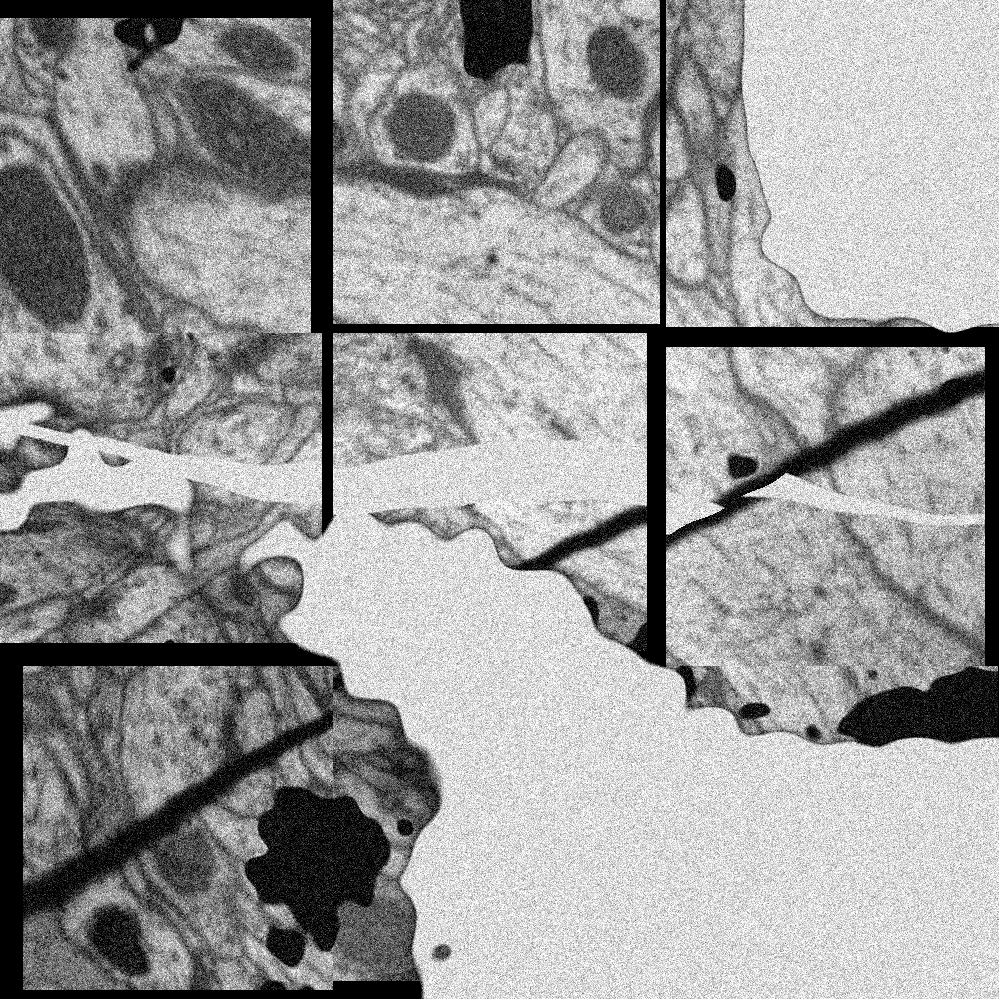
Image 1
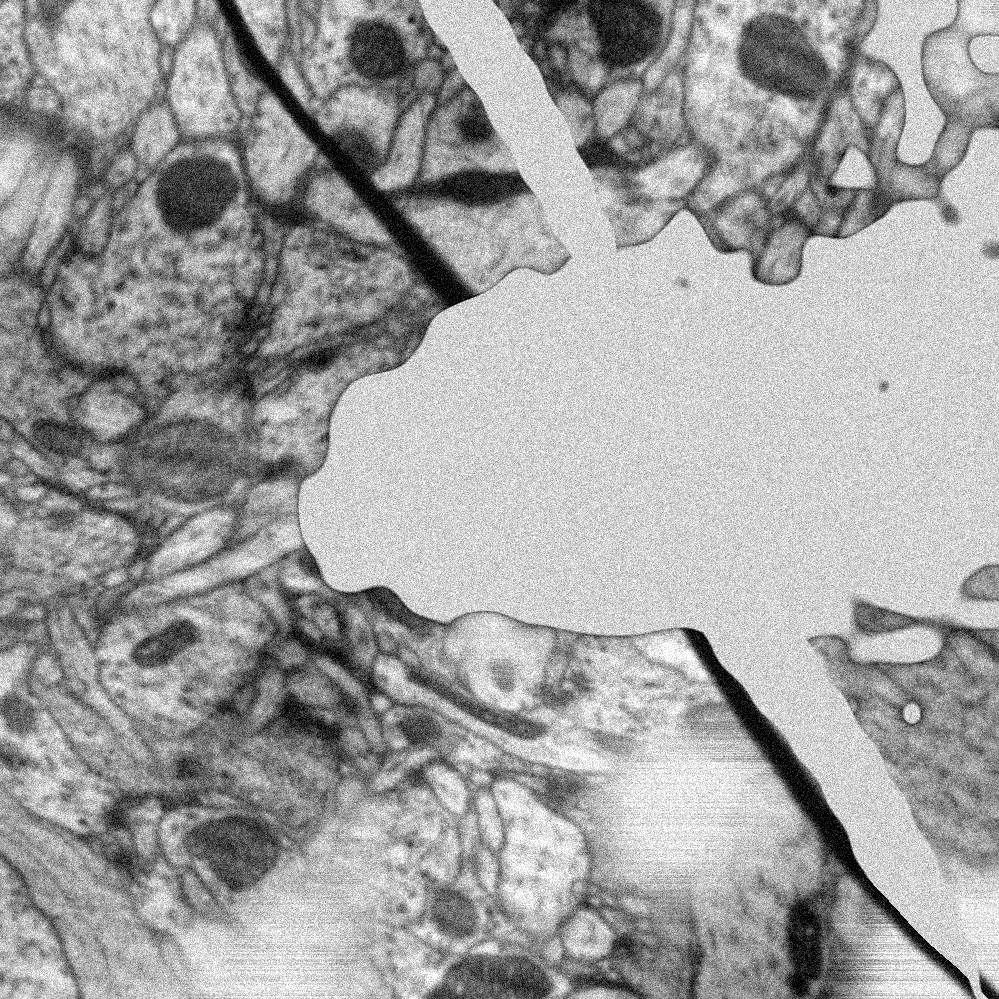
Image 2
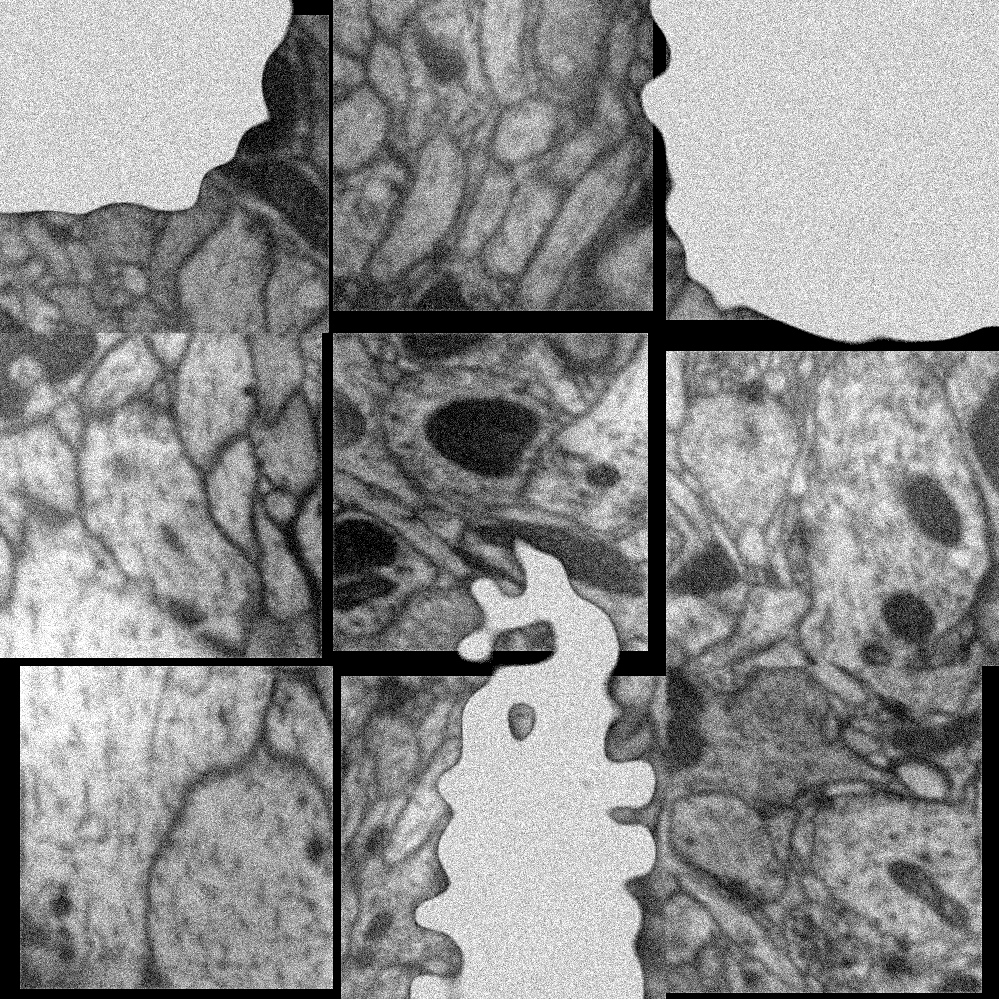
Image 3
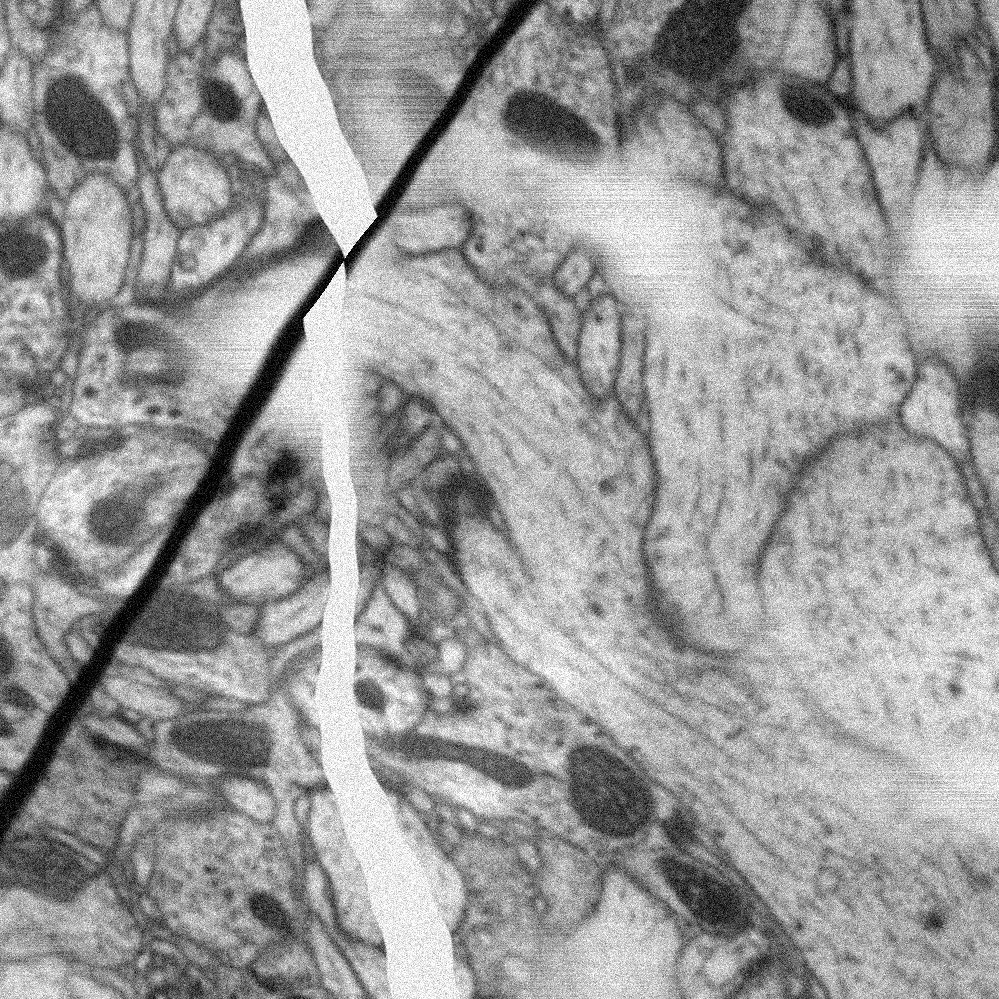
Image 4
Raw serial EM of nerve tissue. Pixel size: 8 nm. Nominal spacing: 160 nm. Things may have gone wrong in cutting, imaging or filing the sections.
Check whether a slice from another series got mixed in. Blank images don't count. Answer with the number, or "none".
none

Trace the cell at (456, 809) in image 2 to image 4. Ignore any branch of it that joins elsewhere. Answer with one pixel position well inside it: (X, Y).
(246, 794)

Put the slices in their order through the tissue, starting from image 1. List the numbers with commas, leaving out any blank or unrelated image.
1, 2, 4, 3

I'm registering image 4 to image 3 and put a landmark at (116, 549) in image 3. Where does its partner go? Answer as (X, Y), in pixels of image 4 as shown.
(785, 248)

